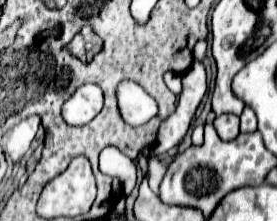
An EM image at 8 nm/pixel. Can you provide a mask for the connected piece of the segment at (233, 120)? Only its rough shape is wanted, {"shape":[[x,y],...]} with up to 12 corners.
{"shape":[[220,115],[214,127],[222,141],[232,141],[240,133],[238,115]]}

